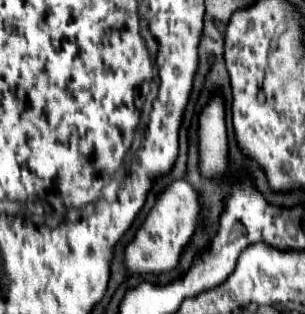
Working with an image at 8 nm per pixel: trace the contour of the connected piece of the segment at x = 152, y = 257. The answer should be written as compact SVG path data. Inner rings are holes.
M174 181L164 193L158 195L158 201L142 227L138 229L134 241L126 247L126 265L132 273L168 273L180 265L184 247L190 243L192 235L202 229L200 223L202 205L198 201L198 191L188 181Z

